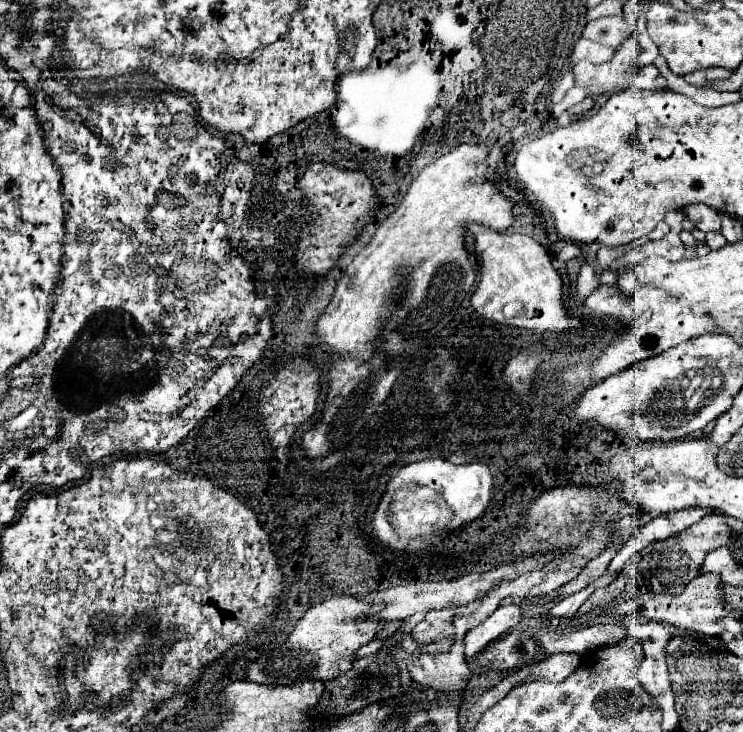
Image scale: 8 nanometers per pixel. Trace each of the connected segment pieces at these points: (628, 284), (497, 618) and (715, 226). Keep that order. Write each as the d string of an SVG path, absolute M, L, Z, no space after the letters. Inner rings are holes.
M634 268L628 272L628 274L620 274L618 278L618 288L626 294L626 296L632 296L634 290L638 288L638 274L634 272Z
M510 604L496 608L482 624L478 624L466 634L466 656L474 656L480 650L484 650L490 642L498 640L502 634L512 630L522 618L522 606Z
M696 204L696 206L688 206L684 210L684 214L696 224L696 228L700 228L702 232L720 232L720 224L722 224L722 216L720 212L716 212L714 208L708 208L704 204Z

